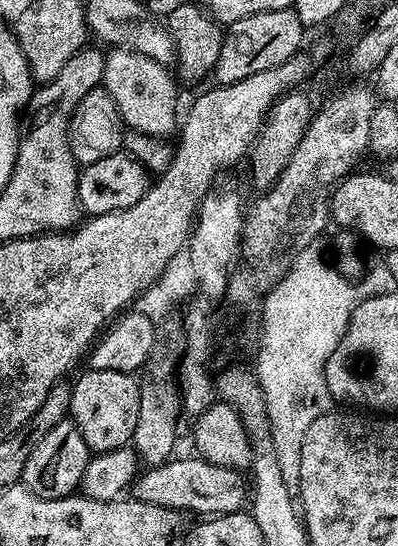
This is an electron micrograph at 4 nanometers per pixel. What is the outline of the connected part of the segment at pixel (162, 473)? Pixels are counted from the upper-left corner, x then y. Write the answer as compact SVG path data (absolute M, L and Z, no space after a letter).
M172 457L159 466L144 469L131 482L129 494L134 501L153 504L165 508L168 512L175 510L192 510L195 516L218 516L234 514L244 509L249 498L249 486L243 483L244 475L238 470L221 468L209 464L204 458Z

